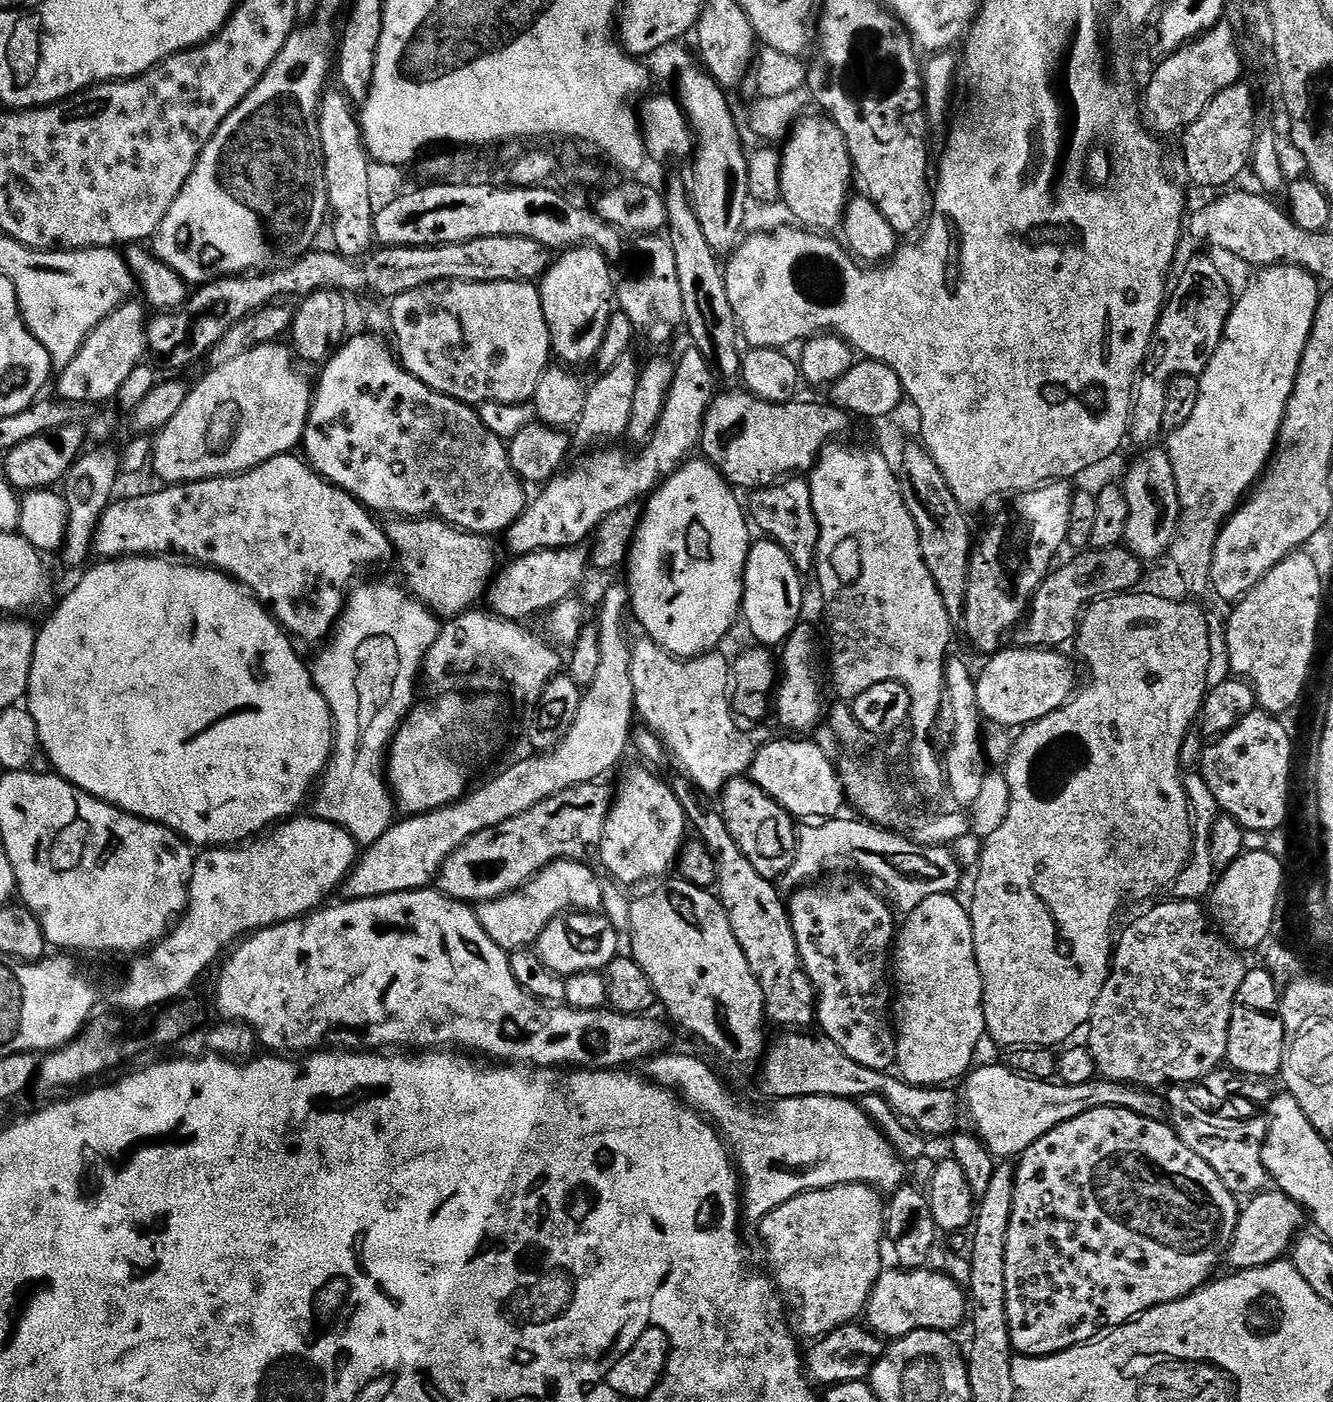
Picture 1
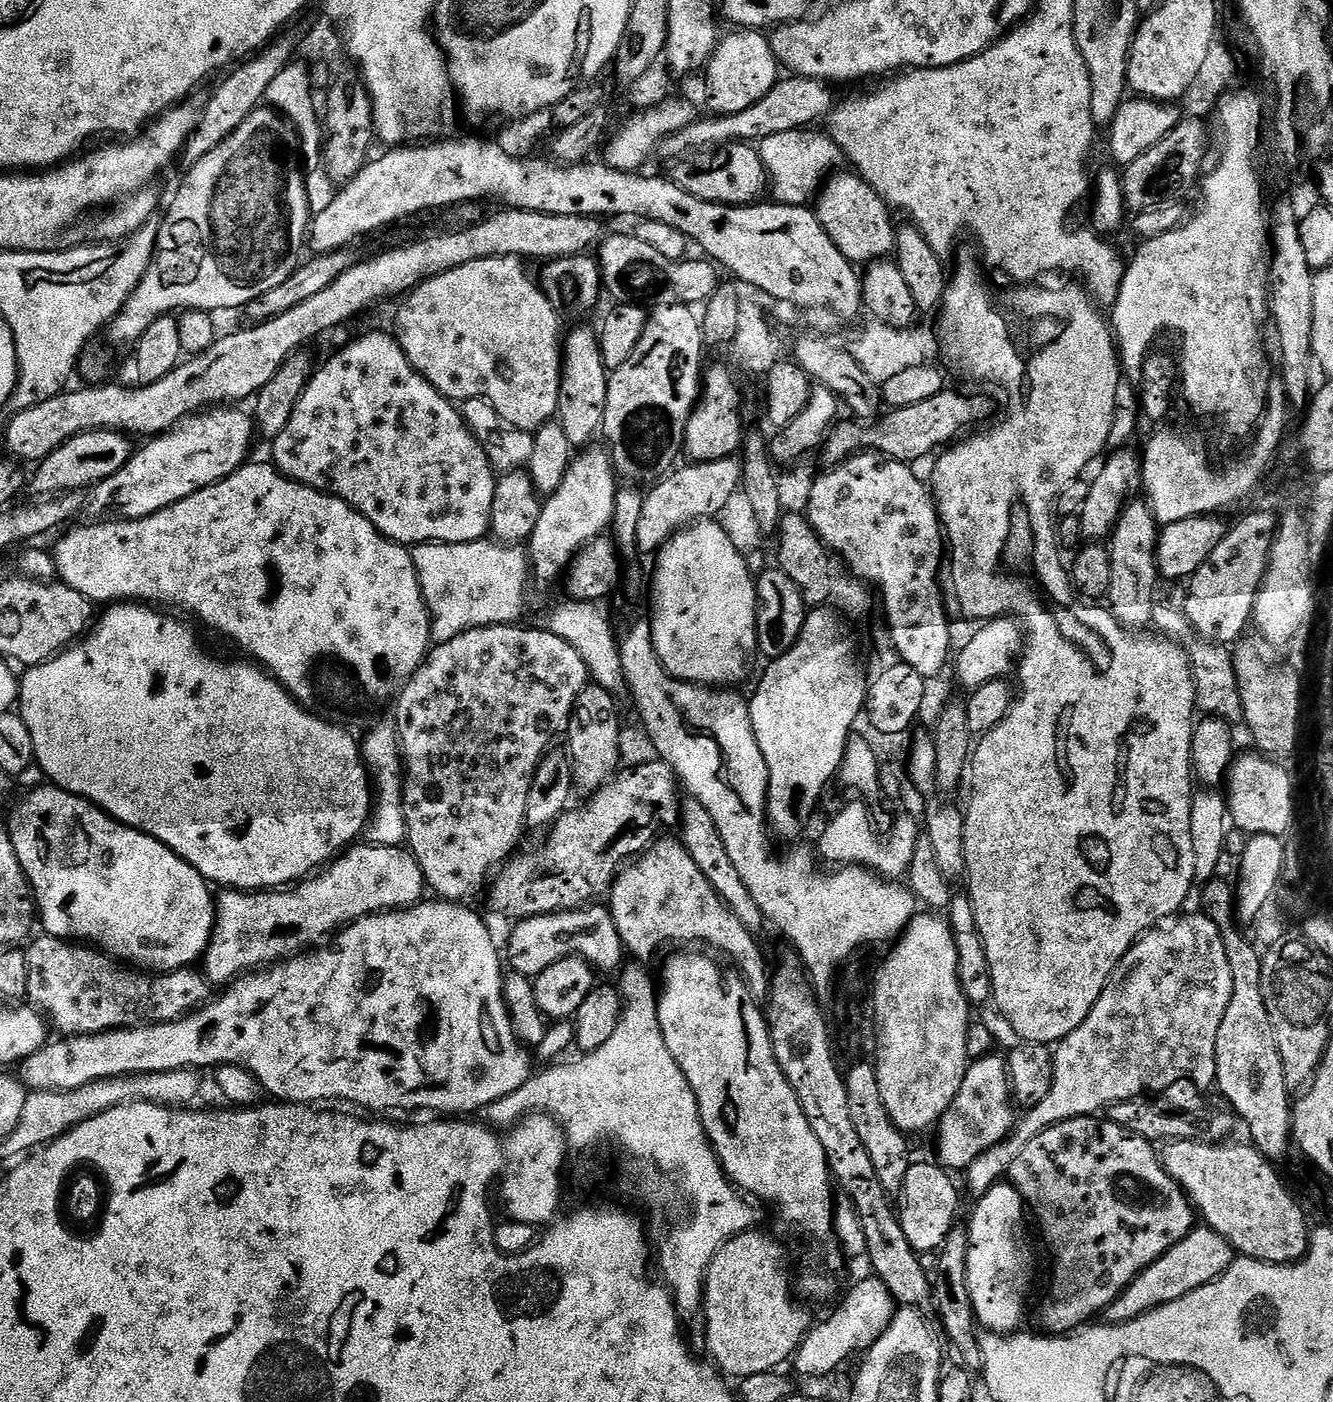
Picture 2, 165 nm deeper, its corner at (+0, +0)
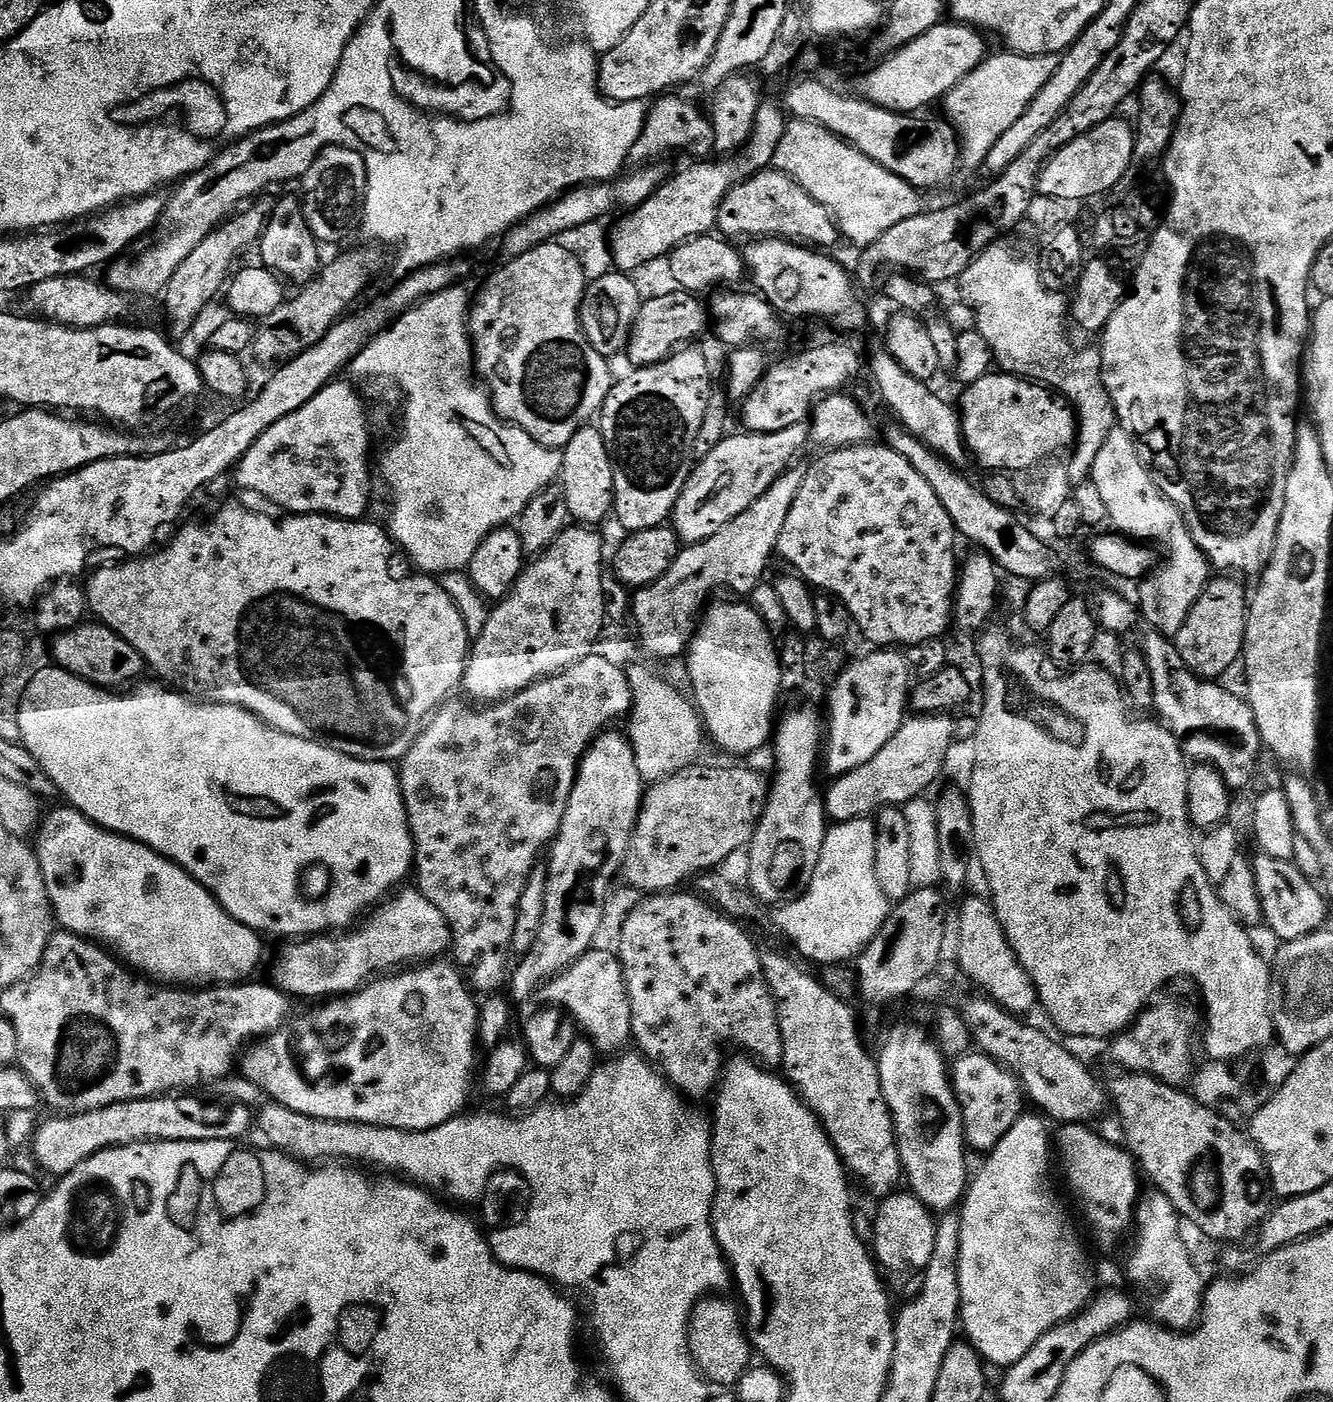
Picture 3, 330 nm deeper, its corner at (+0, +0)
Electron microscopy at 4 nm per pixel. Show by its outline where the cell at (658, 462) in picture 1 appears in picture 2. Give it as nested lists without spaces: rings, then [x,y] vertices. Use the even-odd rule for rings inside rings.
[[[720,364],[710,368],[703,373],[702,395],[686,426],[683,455],[689,456],[692,464],[705,464],[735,457],[741,451],[746,435],[744,416],[740,413],[740,392],[736,389],[731,374]]]

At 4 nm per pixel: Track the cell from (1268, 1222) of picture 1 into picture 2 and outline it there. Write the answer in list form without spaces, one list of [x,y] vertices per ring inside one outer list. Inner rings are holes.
[[[1196,1226],[1190,1235],[1182,1238],[1162,1258],[1139,1273],[1126,1290],[1109,1306],[1106,1320],[1109,1324],[1125,1324],[1166,1302],[1178,1302],[1194,1290],[1214,1282],[1232,1264],[1234,1251],[1230,1242],[1207,1226]]]

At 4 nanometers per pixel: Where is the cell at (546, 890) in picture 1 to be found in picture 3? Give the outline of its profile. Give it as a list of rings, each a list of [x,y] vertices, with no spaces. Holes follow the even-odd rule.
[[[589,950],[555,980],[549,980],[542,989],[542,996],[571,1017],[576,1028],[592,1043],[597,1053],[616,1054],[625,1047],[624,1043],[629,1043],[632,1034],[628,991],[619,959],[613,953],[611,956],[608,952],[596,951]]]

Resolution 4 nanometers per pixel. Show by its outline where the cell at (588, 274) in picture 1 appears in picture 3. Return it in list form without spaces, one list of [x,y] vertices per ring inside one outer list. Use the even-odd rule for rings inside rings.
[[[582,427],[574,434],[574,438],[570,438],[570,442],[562,450],[558,484],[563,489],[568,515],[577,525],[600,526],[596,524],[602,523],[607,516],[609,519],[614,508],[614,470],[599,427]]]

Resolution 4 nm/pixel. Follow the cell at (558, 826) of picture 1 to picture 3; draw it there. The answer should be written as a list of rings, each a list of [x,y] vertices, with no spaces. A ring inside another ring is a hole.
[[[684,768],[678,774],[657,780],[644,793],[640,813],[628,842],[628,854],[624,857],[622,876],[639,894],[667,892],[681,887],[683,880],[711,873],[723,860],[736,851],[747,849],[752,835],[764,812],[770,787],[769,777],[752,768]]]

